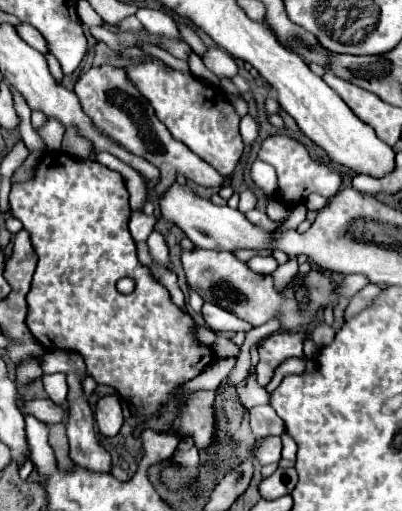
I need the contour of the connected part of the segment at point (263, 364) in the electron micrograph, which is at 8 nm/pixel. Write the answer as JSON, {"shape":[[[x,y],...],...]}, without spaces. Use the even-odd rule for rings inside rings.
{"shape":[[[274,332],[264,338],[264,342],[258,346],[260,360],[256,364],[256,380],[260,386],[266,386],[272,380],[276,368],[288,358],[304,358],[304,338],[306,334],[302,332]]]}

